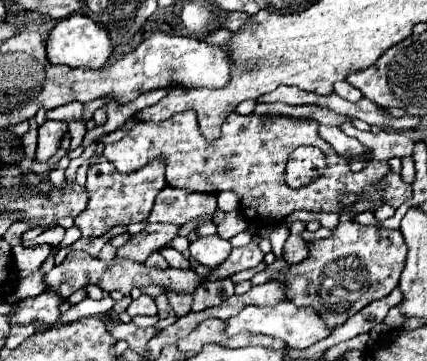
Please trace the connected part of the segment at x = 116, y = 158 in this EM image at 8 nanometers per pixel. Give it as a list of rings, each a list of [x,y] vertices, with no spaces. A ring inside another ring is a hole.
[[[189,109],[175,113],[167,121],[137,123],[121,141],[107,145],[103,155],[115,165],[119,173],[131,173],[147,165],[147,161],[151,161],[153,157],[163,157],[167,185],[215,195],[221,191],[235,191],[241,199],[241,215],[256,227],[278,226],[295,209],[315,213],[339,213],[341,209],[347,209],[347,205],[337,201],[337,197],[345,193],[355,193],[361,199],[361,205],[355,203],[349,207],[351,211],[355,209],[361,213],[381,207],[383,197],[379,185],[383,177],[391,171],[389,163],[367,161],[361,171],[351,171],[351,161],[341,157],[327,141],[323,141],[317,133],[317,127],[319,123],[313,119],[293,119],[283,115],[275,115],[267,125],[261,125],[255,113],[239,115],[233,111],[221,125],[221,137],[215,141],[207,141],[201,135],[197,113]],[[299,145],[319,147],[327,157],[327,173],[307,187],[291,189],[283,181],[283,167],[287,163],[289,151],[297,149]]]

